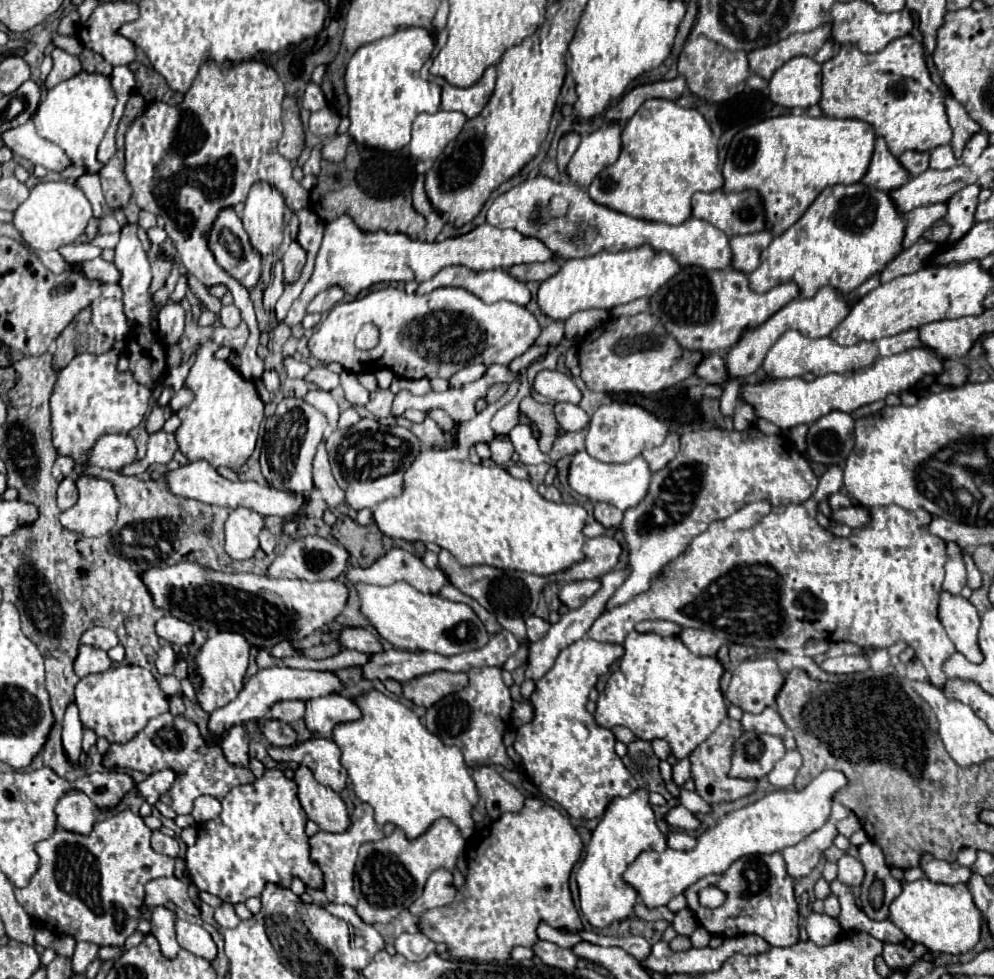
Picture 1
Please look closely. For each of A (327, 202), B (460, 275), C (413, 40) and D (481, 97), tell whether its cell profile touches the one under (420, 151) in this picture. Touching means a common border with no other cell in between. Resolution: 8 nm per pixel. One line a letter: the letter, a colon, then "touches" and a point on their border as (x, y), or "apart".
A: touches (410, 154)
B: apart
C: touches (414, 120)
D: touches (456, 111)

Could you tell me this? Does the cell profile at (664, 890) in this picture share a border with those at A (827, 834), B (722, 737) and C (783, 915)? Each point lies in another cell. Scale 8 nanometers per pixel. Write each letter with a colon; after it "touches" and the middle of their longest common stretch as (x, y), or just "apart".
A: touches (806, 836)
B: touches (741, 797)
C: touches (730, 865)

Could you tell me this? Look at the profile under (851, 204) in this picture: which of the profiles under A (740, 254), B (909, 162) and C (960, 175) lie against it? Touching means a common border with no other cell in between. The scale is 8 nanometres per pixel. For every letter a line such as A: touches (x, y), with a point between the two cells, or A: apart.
A: touches (761, 255)
B: apart
C: touches (895, 205)

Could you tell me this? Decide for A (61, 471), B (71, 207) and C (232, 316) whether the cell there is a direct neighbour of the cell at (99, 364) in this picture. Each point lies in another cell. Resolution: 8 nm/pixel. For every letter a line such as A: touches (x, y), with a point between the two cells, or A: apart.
A: touches (71, 458)
B: apart
C: apart

